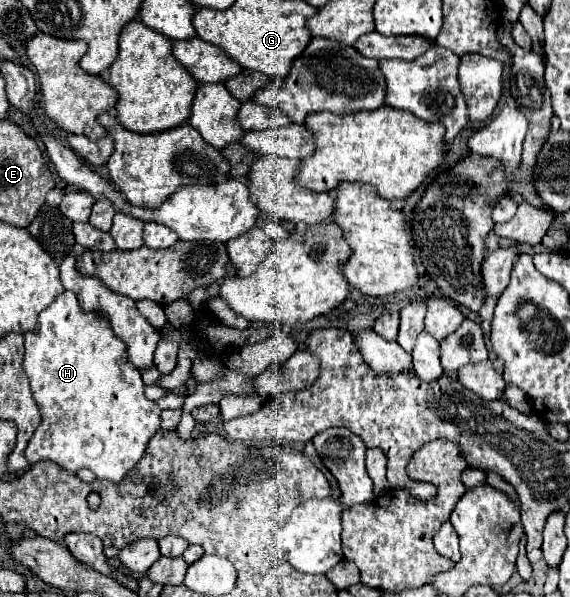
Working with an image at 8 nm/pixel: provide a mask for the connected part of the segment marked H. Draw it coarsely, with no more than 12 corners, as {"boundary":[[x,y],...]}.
{"boundary":[[73,291],[25,333],[25,451],[119,483],[159,431],[109,319]]}

